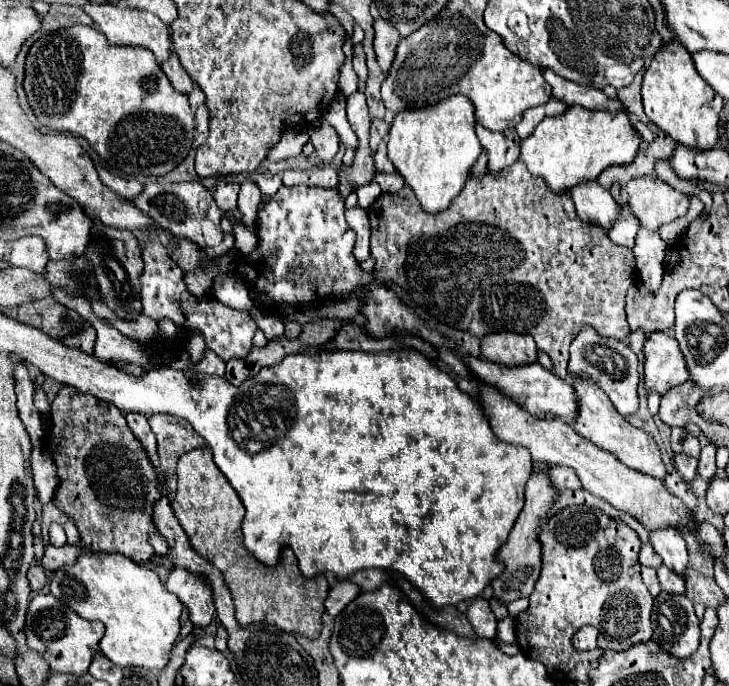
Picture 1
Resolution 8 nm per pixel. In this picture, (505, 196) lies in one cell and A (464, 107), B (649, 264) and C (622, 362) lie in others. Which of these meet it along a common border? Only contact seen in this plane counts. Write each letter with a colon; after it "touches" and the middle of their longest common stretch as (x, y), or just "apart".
A: touches (437, 211)
B: touches (635, 263)
C: touches (578, 333)

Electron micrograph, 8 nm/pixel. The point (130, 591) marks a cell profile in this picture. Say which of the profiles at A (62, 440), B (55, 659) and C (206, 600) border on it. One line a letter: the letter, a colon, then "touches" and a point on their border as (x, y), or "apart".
A: touches (118, 553)
B: touches (82, 617)
C: touches (175, 594)

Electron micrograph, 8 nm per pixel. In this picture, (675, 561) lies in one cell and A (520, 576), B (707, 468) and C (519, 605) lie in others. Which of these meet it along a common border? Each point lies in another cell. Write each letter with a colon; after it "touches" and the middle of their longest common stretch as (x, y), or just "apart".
A: apart
B: apart
C: apart

